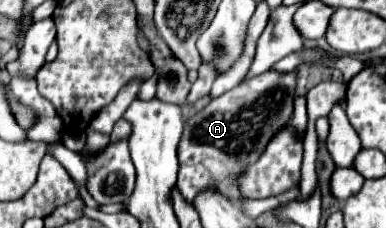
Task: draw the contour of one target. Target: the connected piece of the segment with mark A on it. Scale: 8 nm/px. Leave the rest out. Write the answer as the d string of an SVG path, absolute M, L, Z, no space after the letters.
M265 72L261 76L253 76L253 80L243 80L229 92L213 98L201 112L193 114L185 122L185 130L179 142L179 180L177 188L185 196L185 200L193 200L197 192L201 192L207 186L217 186L225 196L231 200L239 198L239 192L235 186L231 186L233 178L239 174L239 170L245 164L251 164L257 160L257 156L263 152L267 140L283 128L291 114L293 114L293 98L295 98L295 74L279 74L279 72Z

